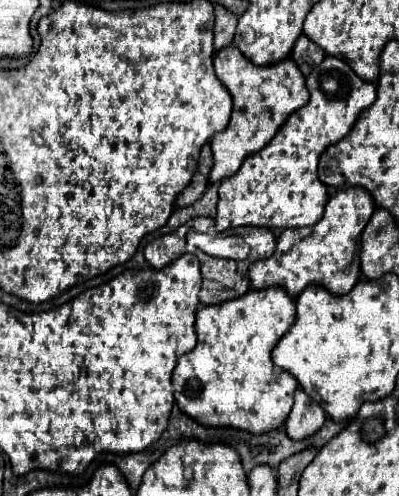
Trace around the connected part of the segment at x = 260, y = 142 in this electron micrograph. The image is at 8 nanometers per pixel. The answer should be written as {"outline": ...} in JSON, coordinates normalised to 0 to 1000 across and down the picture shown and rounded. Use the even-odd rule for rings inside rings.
{"outline":[[[576,89],[536,109],[536,141],[551,165],[581,190],[586,222],[581,222],[581,238],[566,262],[546,266],[526,286],[531,310],[536,310],[526,367],[546,367],[566,355],[581,355],[622,310],[657,302],[687,278],[697,258],[722,242],[732,226],[772,210],[772,181],[762,173],[762,149],[752,145],[732,113],[692,129],[642,133],[586,89]]]}

